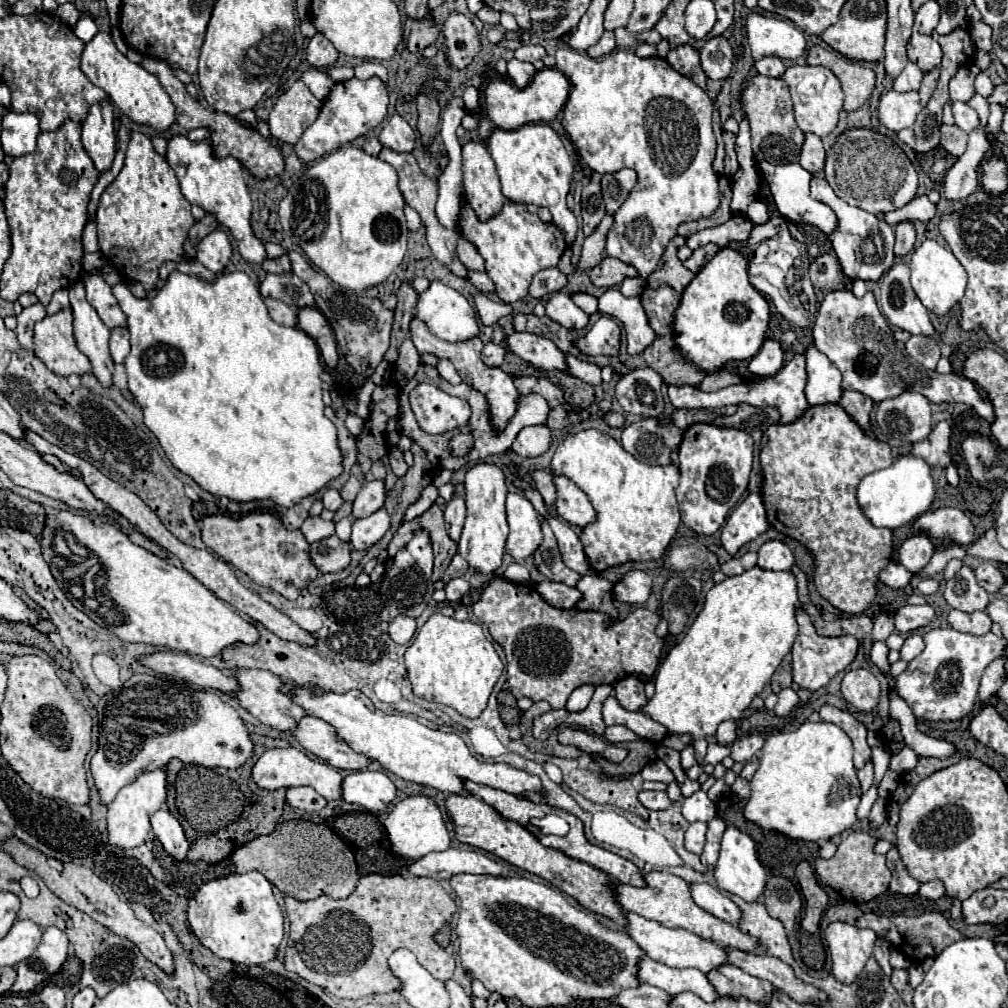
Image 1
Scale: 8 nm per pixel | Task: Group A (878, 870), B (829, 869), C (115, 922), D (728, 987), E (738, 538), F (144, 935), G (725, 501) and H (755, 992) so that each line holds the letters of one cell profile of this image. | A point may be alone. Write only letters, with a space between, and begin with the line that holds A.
A B
C F
D H
E
G

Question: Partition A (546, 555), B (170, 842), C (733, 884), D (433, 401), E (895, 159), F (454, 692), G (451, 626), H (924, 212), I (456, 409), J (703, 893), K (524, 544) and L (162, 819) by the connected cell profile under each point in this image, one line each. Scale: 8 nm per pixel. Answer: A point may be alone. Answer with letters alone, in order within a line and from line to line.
A
B L
C
D I
E
F G
H
J
K

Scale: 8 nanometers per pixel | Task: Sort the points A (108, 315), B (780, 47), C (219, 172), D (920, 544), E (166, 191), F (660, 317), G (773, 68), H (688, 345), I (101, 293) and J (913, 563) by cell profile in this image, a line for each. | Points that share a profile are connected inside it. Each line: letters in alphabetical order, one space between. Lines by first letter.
A I
B
C
D J
E
F
G
H

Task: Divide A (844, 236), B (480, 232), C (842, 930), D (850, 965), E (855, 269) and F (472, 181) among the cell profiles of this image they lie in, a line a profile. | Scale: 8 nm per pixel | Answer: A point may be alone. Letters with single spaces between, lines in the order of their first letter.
A E
B
C D
F

